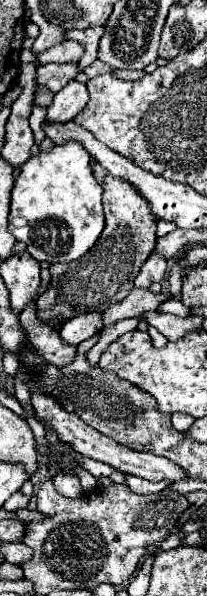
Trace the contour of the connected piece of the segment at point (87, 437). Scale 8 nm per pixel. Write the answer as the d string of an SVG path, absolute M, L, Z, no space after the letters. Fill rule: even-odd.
M30 392L30 400L32 400L32 406L36 410L36 414L46 420L60 436L60 440L64 440L70 448L74 448L76 452L88 456L88 458L94 458L98 462L104 462L104 464L110 464L112 468L120 470L120 472L128 472L128 474L134 474L134 476L140 476L140 478L146 478L146 480L152 480L152 482L160 482L160 480L182 480L186 478L186 474L182 474L182 470L178 470L178 466L174 466L172 462L166 462L166 458L158 458L156 454L146 454L146 452L136 452L136 450L130 450L128 446L122 446L118 442L114 442L112 438L106 438L102 434L98 434L98 430L90 428L86 422L82 422L76 414L70 414L66 408L62 408L52 396L48 394L42 394L42 392Z

